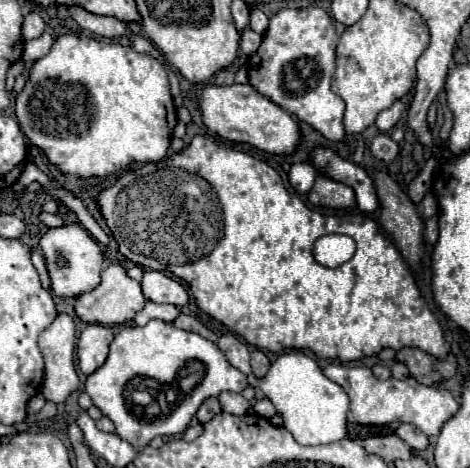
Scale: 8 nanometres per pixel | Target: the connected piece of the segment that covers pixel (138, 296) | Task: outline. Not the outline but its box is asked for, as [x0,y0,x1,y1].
[76,263,146,325]

